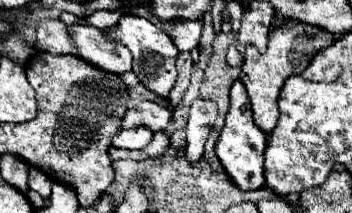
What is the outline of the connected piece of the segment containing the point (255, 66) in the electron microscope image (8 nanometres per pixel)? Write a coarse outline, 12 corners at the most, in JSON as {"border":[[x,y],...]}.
{"border":[[286,20],[268,50],[246,48],[240,80],[254,120],[272,132],[284,82],[304,72],[334,34]]}

